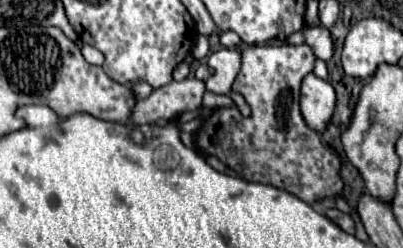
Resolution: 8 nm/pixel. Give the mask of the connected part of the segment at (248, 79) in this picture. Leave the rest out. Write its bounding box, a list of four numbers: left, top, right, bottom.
[197,43,341,203]

